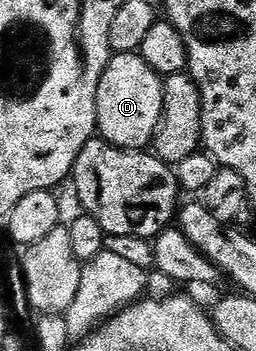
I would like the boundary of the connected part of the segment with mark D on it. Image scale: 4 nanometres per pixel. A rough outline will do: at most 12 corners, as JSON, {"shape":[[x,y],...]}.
{"shape":[[137,53],[115,54],[98,82],[96,131],[147,149],[164,81]]}

